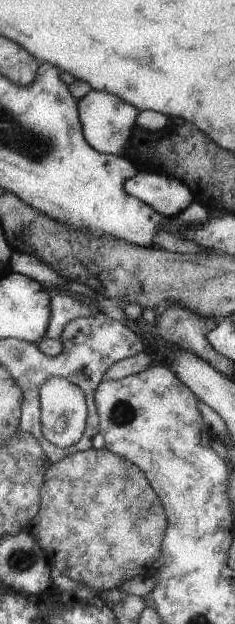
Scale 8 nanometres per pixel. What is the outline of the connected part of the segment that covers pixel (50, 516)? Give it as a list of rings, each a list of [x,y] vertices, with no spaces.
[[[89,448],[53,462],[41,487],[41,506],[27,531],[47,554],[51,577],[65,575],[85,587],[102,593],[135,576],[149,575],[150,565],[161,555],[161,541],[167,527],[162,502],[145,473],[130,460],[107,449]]]

